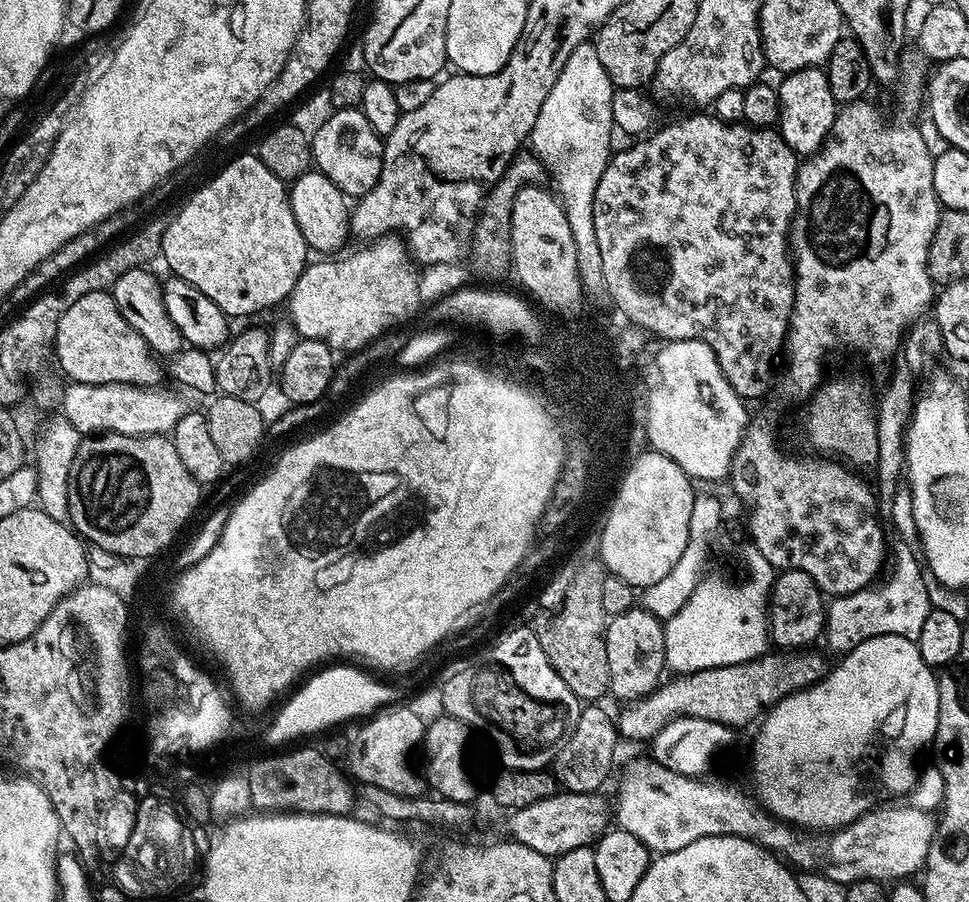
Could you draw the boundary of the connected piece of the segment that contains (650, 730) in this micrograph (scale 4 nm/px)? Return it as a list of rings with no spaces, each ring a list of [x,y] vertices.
[[[796,650],[791,654],[765,654],[759,659],[740,665],[718,666],[716,669],[698,670],[688,675],[673,675],[665,679],[648,696],[623,705],[616,724],[628,740],[651,741],[662,726],[675,716],[693,716],[710,722],[725,724],[739,730],[751,720],[759,721],[773,704],[779,704],[788,696],[811,688],[821,677],[824,660],[812,650]]]

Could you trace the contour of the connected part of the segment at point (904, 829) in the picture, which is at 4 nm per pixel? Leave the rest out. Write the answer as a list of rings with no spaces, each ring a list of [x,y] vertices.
[[[909,804],[894,805],[878,806],[831,835],[828,862],[822,867],[827,877],[843,886],[857,880],[898,882],[914,873],[917,875],[925,867],[929,846],[936,835],[937,819],[932,812]]]

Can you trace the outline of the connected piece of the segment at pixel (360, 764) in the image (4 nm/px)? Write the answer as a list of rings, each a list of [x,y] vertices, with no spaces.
[[[385,707],[371,718],[348,728],[352,728],[348,732],[348,764],[357,781],[360,779],[364,784],[382,786],[382,790],[390,790],[394,794],[419,796],[425,791],[426,780],[421,773],[420,776],[416,773],[412,765],[412,751],[415,748],[417,751],[424,739],[420,728],[424,716],[412,708],[398,707]]]

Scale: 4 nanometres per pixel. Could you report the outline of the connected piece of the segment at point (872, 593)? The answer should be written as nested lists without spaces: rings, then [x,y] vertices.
[[[898,545],[896,561],[893,562],[892,573],[888,577],[885,575],[879,582],[854,594],[835,597],[827,605],[826,640],[828,636],[830,651],[847,654],[862,642],[879,636],[905,636],[907,640],[916,639],[932,609],[926,576],[922,571],[921,561],[917,557],[916,560],[906,545]]]

